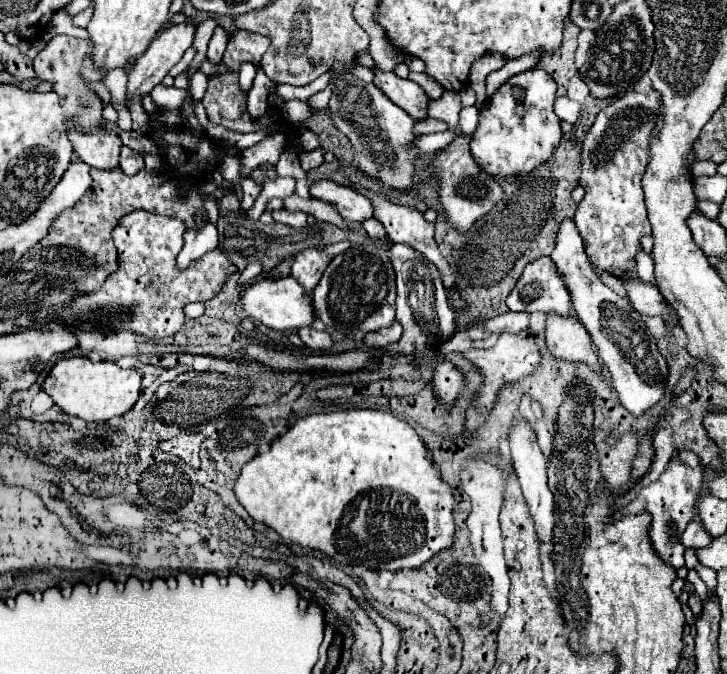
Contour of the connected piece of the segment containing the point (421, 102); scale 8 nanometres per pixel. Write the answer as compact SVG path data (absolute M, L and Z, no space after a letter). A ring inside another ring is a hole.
M373 67L373 71L375 71L373 83L395 105L399 105L403 111L407 111L417 121L427 117L427 95L419 85L415 85L409 79L401 79L393 71L381 71L381 69L375 69L375 67Z

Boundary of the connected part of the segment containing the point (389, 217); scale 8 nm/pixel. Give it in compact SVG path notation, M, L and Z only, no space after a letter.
M357 189L359 193L363 193L365 197L369 197L371 199L371 203L375 205L375 219L379 219L383 225L385 225L385 231L387 231L387 235L391 237L391 241L393 243L405 243L405 245L409 245L409 247L413 247L413 249L417 249L419 253L423 253L437 269L439 269L439 273L441 273L441 281L443 281L443 285L449 289L449 287L453 287L455 285L455 273L451 273L451 265L447 265L447 259L443 259L441 257L441 251L437 249L437 243L435 243L435 239L433 239L433 223L427 223L425 219L423 219L423 215L419 213L419 211L415 211L415 209L411 209L411 207L403 207L403 205L393 205L393 203L389 203L389 201L385 201L383 197L379 197L377 193L373 193L373 191L367 191L367 189Z

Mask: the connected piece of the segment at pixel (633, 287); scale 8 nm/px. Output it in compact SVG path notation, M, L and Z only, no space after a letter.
M637 279L623 281L623 285L627 289L627 297L629 297L631 305L641 315L661 317L661 319L667 319L671 325L679 325L679 319L677 319L675 309L671 309L671 305L667 305L667 301L663 299L663 295L659 293L659 289L655 285L641 283Z

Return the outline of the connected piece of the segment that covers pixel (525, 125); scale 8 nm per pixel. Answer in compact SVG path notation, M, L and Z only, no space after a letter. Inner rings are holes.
M529 69L513 75L497 89L495 95L489 97L489 103L479 111L479 125L471 139L471 155L481 169L495 177L515 177L515 173L531 173L535 165L541 165L551 157L551 153L555 153L563 137L561 121L553 113L555 89L557 85L549 73L543 73L543 69Z

